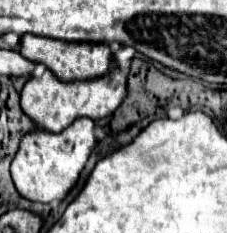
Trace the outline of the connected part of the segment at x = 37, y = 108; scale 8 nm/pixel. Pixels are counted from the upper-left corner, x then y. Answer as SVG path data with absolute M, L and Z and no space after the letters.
M114 65L104 77L88 79L88 81L62 81L58 79L50 69L46 69L42 75L32 75L24 89L20 91L22 109L26 109L26 115L38 125L46 127L54 133L68 127L76 117L90 117L100 119L110 113L114 113L128 95L128 77L120 65Z

